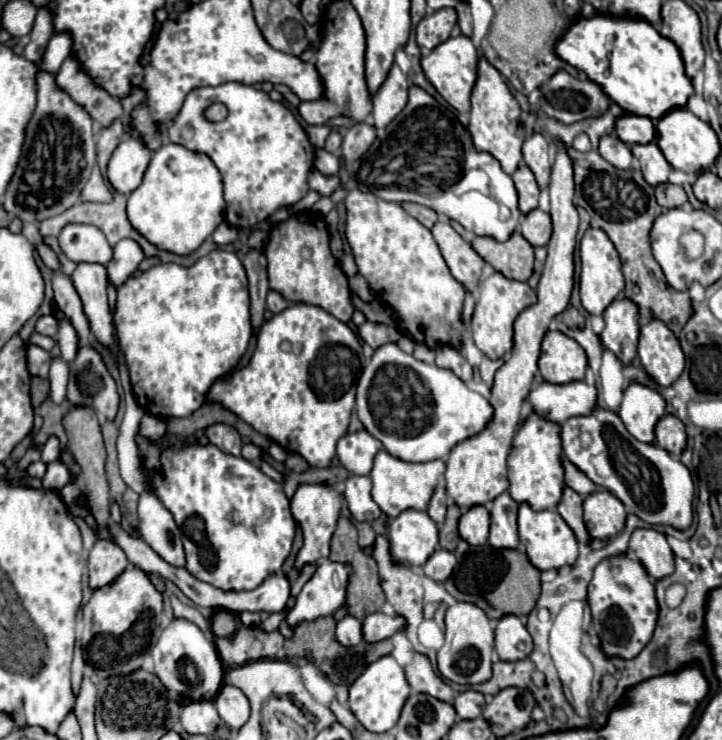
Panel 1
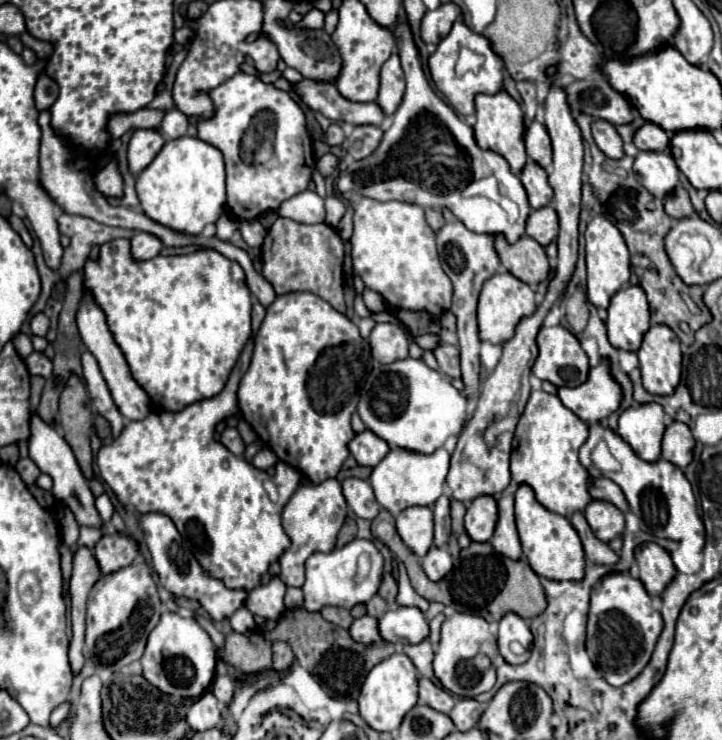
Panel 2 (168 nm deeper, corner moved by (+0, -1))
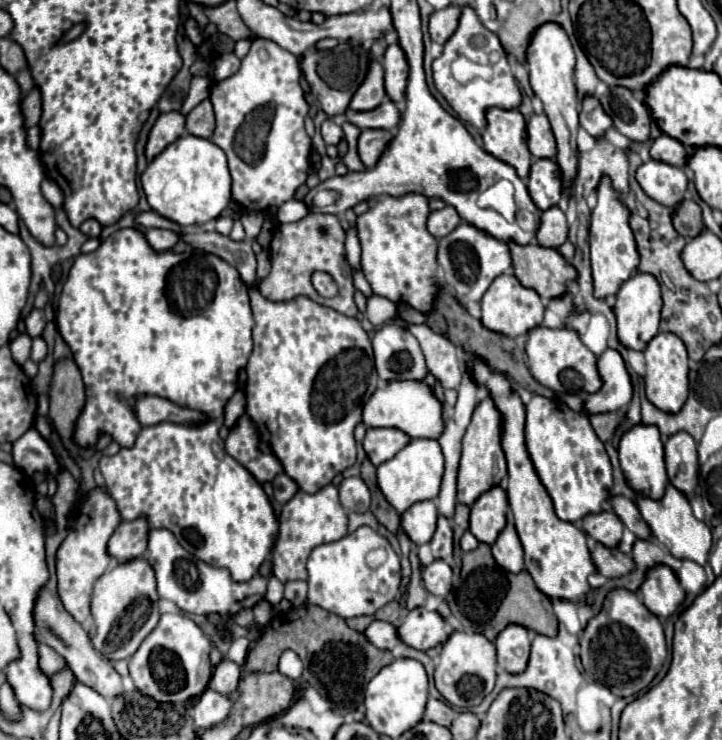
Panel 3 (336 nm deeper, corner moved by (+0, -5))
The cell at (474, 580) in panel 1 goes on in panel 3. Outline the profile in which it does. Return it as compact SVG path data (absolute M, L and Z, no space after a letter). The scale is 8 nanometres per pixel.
M480 543L478 549L468 551L462 555L462 585L452 589L446 597L446 603L450 605L452 613L462 619L466 617L464 625L468 625L472 631L484 633L490 641L496 639L496 635L510 623L522 625L526 629L534 629L536 633L544 635L556 635L558 619L552 611L552 601L546 597L538 587L534 585L532 577L522 571L520 575L504 571L492 557L490 545Z

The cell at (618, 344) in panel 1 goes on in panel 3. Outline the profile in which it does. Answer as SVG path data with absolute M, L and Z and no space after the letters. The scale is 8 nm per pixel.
M634 273L616 293L616 305L614 305L614 315L616 315L616 327L618 327L618 341L626 349L642 351L648 341L658 333L658 323L660 323L660 285L656 277L648 273Z

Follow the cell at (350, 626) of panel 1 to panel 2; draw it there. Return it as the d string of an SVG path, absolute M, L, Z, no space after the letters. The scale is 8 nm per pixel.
M368 615L356 619L348 631L354 637L354 641L364 643L364 645L382 639L380 631L378 631L378 619L376 617L368 617Z

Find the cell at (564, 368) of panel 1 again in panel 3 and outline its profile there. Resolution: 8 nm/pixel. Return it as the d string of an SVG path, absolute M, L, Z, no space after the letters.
M536 327L528 331L528 337L530 339L526 343L526 353L528 353L528 363L530 363L530 373L540 385L556 393L576 393L576 395L594 393L600 389L602 381L596 371L596 357L576 337L574 331Z

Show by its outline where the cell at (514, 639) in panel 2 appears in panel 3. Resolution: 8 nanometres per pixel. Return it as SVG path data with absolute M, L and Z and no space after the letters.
M508 625L496 637L498 665L508 673L522 673L528 665L530 655L530 637L522 625Z

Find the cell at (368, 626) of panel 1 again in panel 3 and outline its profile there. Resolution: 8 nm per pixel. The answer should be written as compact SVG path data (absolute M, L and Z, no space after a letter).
M416 607L396 625L396 633L408 647L428 651L430 647L446 641L446 637L452 633L452 627L446 625L436 611Z

